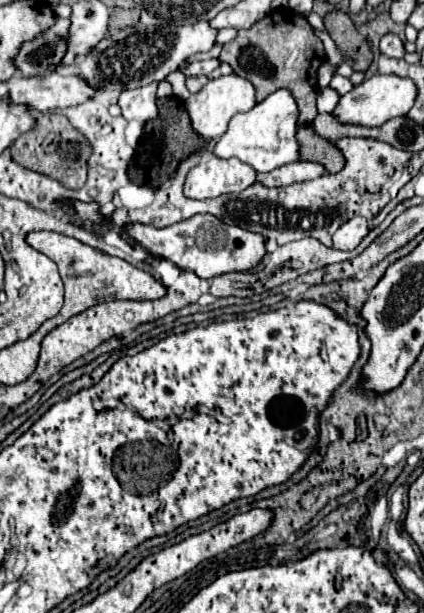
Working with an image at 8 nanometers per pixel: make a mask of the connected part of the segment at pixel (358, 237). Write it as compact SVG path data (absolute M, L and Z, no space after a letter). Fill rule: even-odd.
M353 217L337 229L337 233L333 235L333 247L341 251L351 251L363 241L367 233L369 233L369 225L365 217Z

